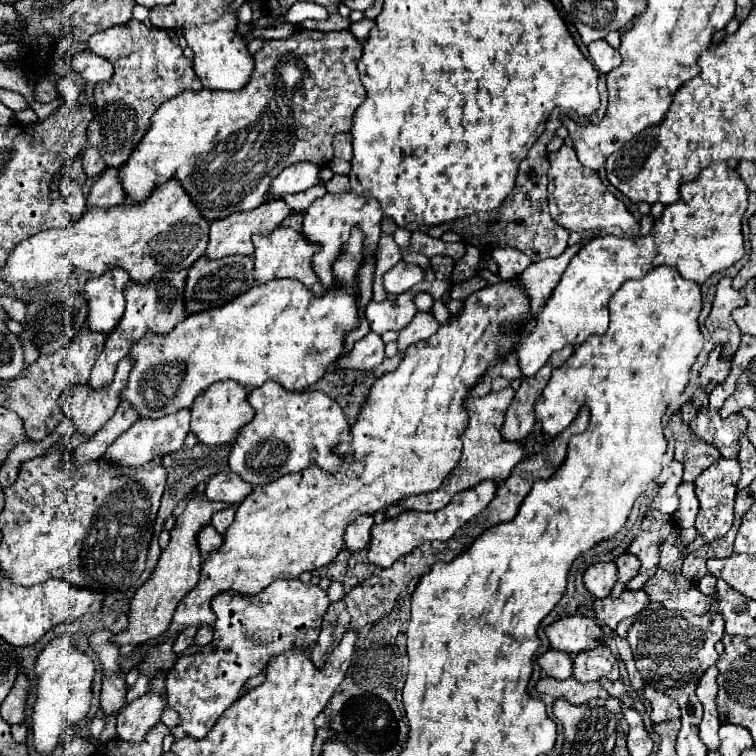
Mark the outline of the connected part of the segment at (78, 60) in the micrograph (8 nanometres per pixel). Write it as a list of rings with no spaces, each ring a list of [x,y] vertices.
[[[83,51],[83,53],[77,53],[75,57],[73,57],[73,69],[87,81],[87,83],[101,83],[101,81],[109,81],[111,77],[113,77],[113,65],[107,61],[107,59],[103,59],[103,57],[99,57],[99,55],[95,55],[95,53],[87,53],[87,51]]]

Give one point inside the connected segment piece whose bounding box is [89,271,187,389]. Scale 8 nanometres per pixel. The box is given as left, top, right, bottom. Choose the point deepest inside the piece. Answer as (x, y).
(158, 307)

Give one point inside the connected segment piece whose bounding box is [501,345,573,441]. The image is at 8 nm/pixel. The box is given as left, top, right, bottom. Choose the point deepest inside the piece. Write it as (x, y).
(520, 419)

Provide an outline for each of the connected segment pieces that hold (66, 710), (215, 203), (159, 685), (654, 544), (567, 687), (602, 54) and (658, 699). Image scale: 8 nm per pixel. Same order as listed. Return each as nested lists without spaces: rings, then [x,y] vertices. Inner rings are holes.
[[[59,635],[47,643],[35,663],[37,677],[37,701],[33,705],[33,743],[43,755],[49,755],[57,743],[63,739],[63,729],[67,721],[79,723],[87,717],[91,705],[91,683],[95,675],[93,659],[73,647],[69,635]]]
[[[299,29],[295,31],[291,37],[287,39],[281,39],[281,41],[265,41],[263,49],[259,53],[255,53],[255,71],[249,79],[249,83],[245,85],[245,89],[239,89],[239,91],[211,91],[211,89],[201,89],[197,93],[191,93],[191,91],[183,91],[179,93],[177,97],[165,101],[159,111],[153,115],[151,119],[151,127],[149,131],[145,133],[145,137],[141,139],[141,143],[135,147],[135,151],[131,153],[129,161],[125,165],[119,167],[121,171],[121,183],[123,183],[123,189],[125,189],[125,201],[127,203],[143,203],[157,185],[169,181],[169,179],[175,179],[181,183],[181,187],[185,189],[185,193],[189,193],[193,205],[197,205],[197,209],[201,211],[201,215],[211,223],[211,221],[217,221],[217,219],[225,219],[229,217],[231,213],[237,213],[237,211],[251,211],[255,207],[259,207],[263,201],[265,201],[265,195],[269,191],[269,185],[271,181],[289,165],[297,163],[297,161],[311,161],[311,163],[319,163],[319,165],[325,165],[325,163],[331,163],[333,159],[333,147],[331,147],[331,141],[333,141],[333,135],[335,133],[341,133],[341,131],[349,131],[351,129],[351,119],[353,119],[353,113],[355,109],[365,101],[365,89],[359,81],[359,71],[357,71],[357,61],[361,59],[361,51],[363,51],[363,43],[351,33],[351,31],[331,31],[331,33],[323,33],[323,31],[307,31],[307,29]],[[293,61],[301,71],[303,71],[303,77],[293,85],[293,87],[287,87],[283,81],[281,81],[281,67],[285,63]]]
[[[157,675],[151,679],[153,691],[131,701],[121,713],[117,715],[117,737],[129,743],[141,743],[145,739],[147,731],[159,721],[161,711],[165,707],[163,689],[165,689],[165,677]]]
[[[649,511],[641,523],[639,535],[633,539],[633,543],[627,547],[629,553],[637,555],[641,561],[641,571],[637,577],[633,577],[627,583],[627,589],[643,589],[649,577],[655,575],[659,565],[659,547],[675,527],[675,521],[671,515],[663,515],[659,511]]]
[[[543,677],[535,685],[535,689],[539,693],[547,693],[547,695],[551,695],[555,699],[563,697],[573,705],[581,705],[591,697],[603,697],[603,699],[609,697],[609,693],[599,683],[579,683],[573,677],[569,677],[565,681],[557,681],[553,677]]]
[[[605,39],[593,41],[587,49],[589,49],[589,55],[591,55],[595,67],[597,67],[601,73],[609,73],[611,69],[615,69],[615,67],[621,65],[621,55],[619,55],[619,51],[613,49]]]
[[[647,685],[639,691],[639,695],[647,697],[647,701],[651,703],[651,721],[653,723],[661,723],[661,721],[679,717],[677,701],[673,701],[671,697],[665,697],[665,693],[661,693],[661,691]]]

